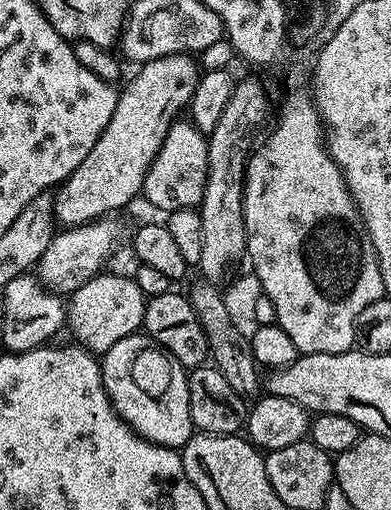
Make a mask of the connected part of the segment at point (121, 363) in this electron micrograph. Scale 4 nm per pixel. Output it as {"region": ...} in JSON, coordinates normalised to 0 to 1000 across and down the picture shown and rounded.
{"region":[[[371,653],[330,655],[317,667],[286,675],[271,692],[258,696],[261,751],[292,806],[335,835],[353,857],[371,859],[376,867],[396,867],[404,875],[463,878],[476,873],[496,843],[481,800],[481,753],[476,751],[478,727],[437,702],[414,680],[402,678]]]}

